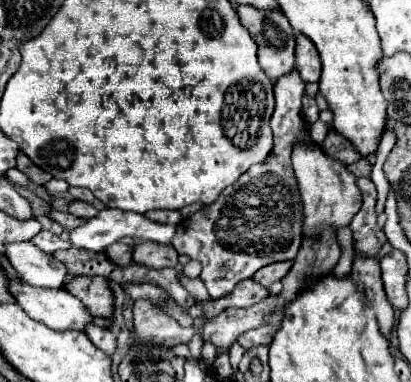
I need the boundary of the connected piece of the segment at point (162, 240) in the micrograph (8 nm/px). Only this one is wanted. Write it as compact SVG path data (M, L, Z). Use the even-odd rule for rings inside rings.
M105 208L101 210L95 218L87 220L87 224L71 230L71 244L77 248L85 248L85 250L93 250L93 252L101 252L105 250L109 244L119 242L121 238L129 236L133 240L151 240L151 242L159 242L159 244L169 244L175 236L177 226L173 224L159 224L159 222L151 222L147 220L143 214L135 214L135 212L123 212L123 210L113 210L113 208Z

